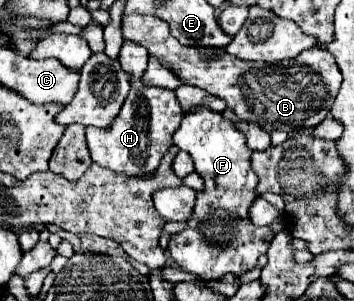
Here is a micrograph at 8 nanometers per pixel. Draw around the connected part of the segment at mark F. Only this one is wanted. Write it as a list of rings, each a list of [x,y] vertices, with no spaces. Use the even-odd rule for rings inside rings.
[[[196,108],[184,114],[180,128],[174,132],[174,144],[192,156],[196,172],[206,184],[206,188],[198,192],[188,228],[172,236],[168,252],[174,264],[204,280],[218,280],[228,272],[238,276],[252,270],[258,258],[266,254],[274,234],[268,226],[258,228],[248,218],[248,210],[256,198],[258,176],[250,168],[252,152],[246,146],[244,134],[220,112]]]

